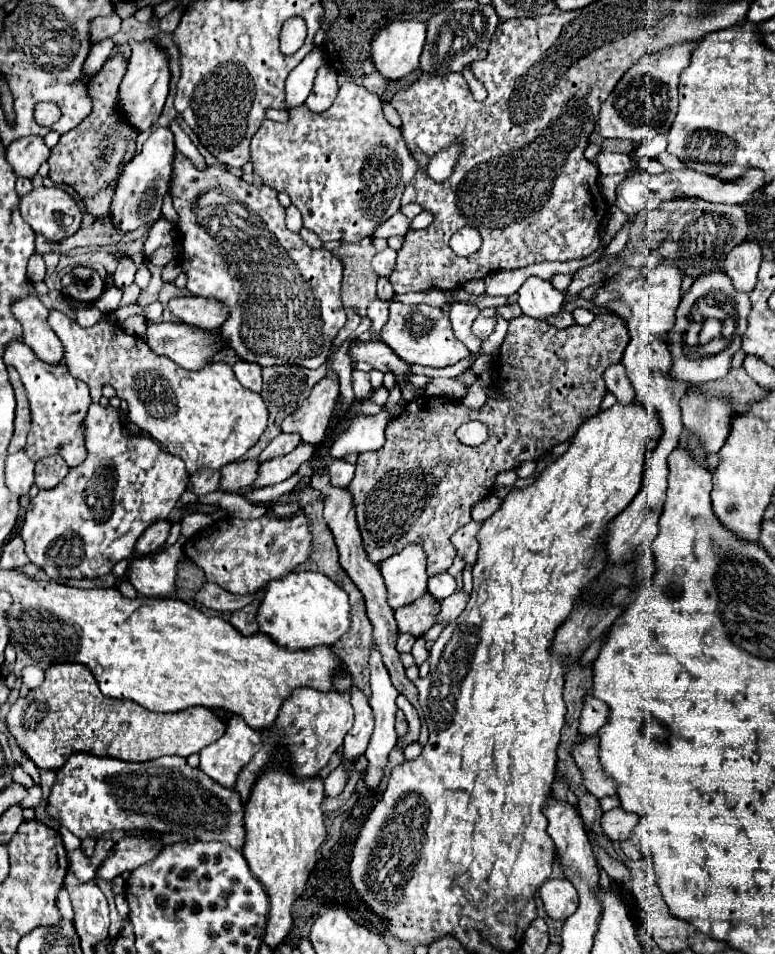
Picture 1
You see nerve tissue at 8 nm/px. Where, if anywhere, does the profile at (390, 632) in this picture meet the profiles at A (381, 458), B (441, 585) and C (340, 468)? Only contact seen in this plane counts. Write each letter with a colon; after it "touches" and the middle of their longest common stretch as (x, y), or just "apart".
A: touches (358, 528)
B: apart
C: touches (331, 482)

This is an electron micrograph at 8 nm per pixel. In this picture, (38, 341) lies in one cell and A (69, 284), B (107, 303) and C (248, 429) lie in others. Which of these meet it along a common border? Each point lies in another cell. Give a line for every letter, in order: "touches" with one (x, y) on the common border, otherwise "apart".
A: apart
B: apart
C: touches (55, 333)

